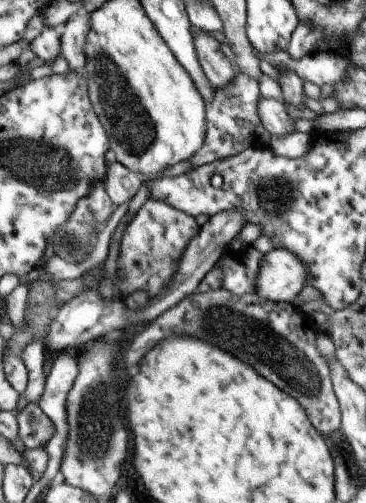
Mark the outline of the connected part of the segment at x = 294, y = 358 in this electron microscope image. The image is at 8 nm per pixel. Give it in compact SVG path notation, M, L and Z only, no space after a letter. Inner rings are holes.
M221 287L204 293L195 292L147 324L145 329L133 338L133 342L125 352L125 364L129 366L127 370L131 370L131 374L137 374L139 364L145 360L145 356L157 344L171 338L171 334L203 338L203 340L233 353L247 364L253 365L253 368L257 368L261 372L261 376L273 381L273 384L276 384L280 390L288 392L297 400L301 400L313 416L315 416L315 404L317 404L317 418L313 418L313 424L317 424L317 428L321 428L321 432L324 432L325 436L329 436L333 430L341 430L342 410L340 409L340 402L334 391L328 362L316 345L317 331L321 330L321 326L317 325L315 318L300 311L295 304L267 300L257 292L239 296L229 289ZM319 385L321 385L321 420L319 420Z

